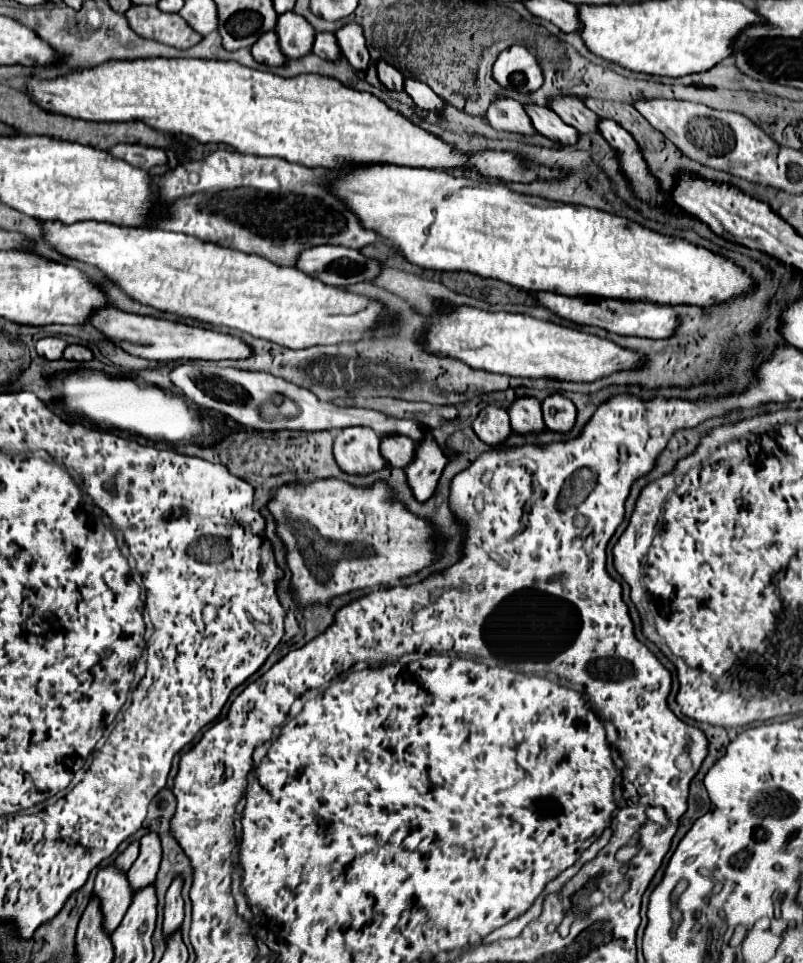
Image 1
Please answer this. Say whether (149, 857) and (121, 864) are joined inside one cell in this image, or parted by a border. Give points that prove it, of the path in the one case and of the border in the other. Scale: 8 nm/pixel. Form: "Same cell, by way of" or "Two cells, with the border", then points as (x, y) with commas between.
Two cells, with the border (127, 874), (127, 872), (130, 870), (130, 867), (132, 867), (132, 865), (134, 864), (134, 861), (136, 861), (136, 859), (138, 858), (139, 841)

